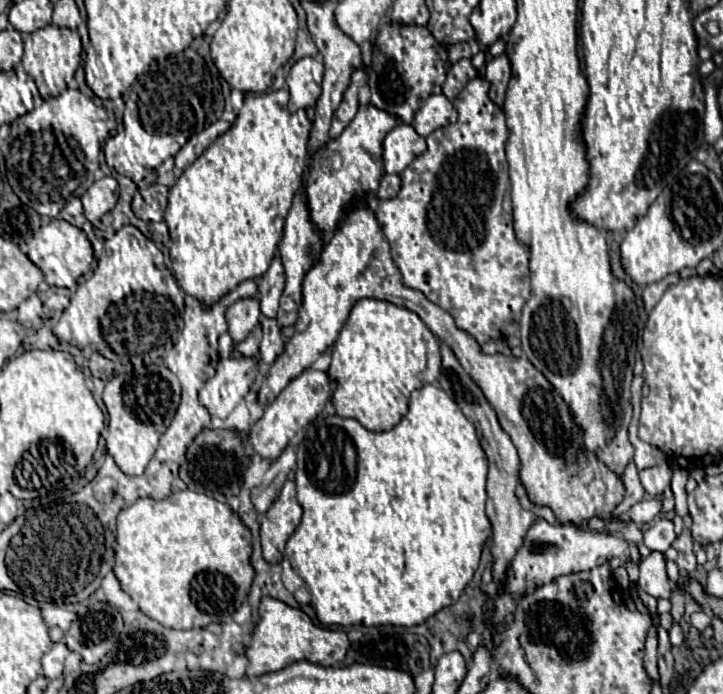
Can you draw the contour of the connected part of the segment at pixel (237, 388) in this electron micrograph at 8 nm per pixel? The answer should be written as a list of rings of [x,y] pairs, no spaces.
[[[226,358],[218,362],[214,378],[198,392],[198,400],[212,418],[226,418],[248,394],[250,384],[256,378],[256,360],[250,358]]]

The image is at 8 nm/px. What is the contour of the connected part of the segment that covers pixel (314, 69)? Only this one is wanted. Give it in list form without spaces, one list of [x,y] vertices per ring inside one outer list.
[[[304,56],[294,62],[286,78],[290,90],[290,102],[288,102],[290,112],[296,112],[298,108],[316,106],[316,100],[322,92],[322,76],[324,76],[324,64],[320,58]]]

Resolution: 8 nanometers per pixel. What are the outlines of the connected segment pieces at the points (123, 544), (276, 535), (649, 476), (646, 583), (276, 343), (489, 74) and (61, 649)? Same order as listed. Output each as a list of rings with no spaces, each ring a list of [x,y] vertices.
[[[182,490],[164,500],[140,498],[132,506],[124,508],[118,514],[116,542],[114,574],[118,576],[122,590],[130,594],[130,598],[148,618],[174,630],[206,628],[210,622],[228,622],[248,598],[256,576],[250,564],[250,528],[232,512],[228,504],[194,490]]]
[[[286,480],[268,512],[260,516],[262,554],[266,562],[282,562],[286,540],[292,536],[300,520],[302,508],[296,500],[296,484]]]
[[[663,463],[654,468],[640,470],[640,482],[650,496],[660,496],[670,486],[673,468],[669,463]]]
[[[652,552],[640,564],[640,588],[654,598],[670,598],[670,580],[666,576],[666,562],[660,552]]]
[[[262,318],[262,344],[260,344],[260,360],[266,364],[274,364],[276,358],[282,354],[284,350],[284,342],[280,336],[280,328],[276,326],[276,320],[268,320]]]
[[[500,54],[496,58],[492,58],[486,68],[484,68],[484,78],[490,82],[490,98],[502,106],[504,102],[504,94],[510,82],[510,60],[506,58],[506,54]]]
[[[56,642],[54,646],[52,646],[52,650],[50,652],[46,652],[44,654],[44,658],[42,658],[42,668],[44,668],[44,676],[46,678],[58,678],[60,674],[62,674],[62,670],[64,670],[64,658],[68,656],[68,648],[66,648],[66,644],[64,642]]]

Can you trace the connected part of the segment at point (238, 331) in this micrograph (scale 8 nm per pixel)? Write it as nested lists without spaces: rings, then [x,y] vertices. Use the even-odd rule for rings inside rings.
[[[240,298],[226,310],[226,322],[228,322],[228,332],[234,338],[234,342],[244,340],[252,328],[260,320],[260,308],[256,298]]]

